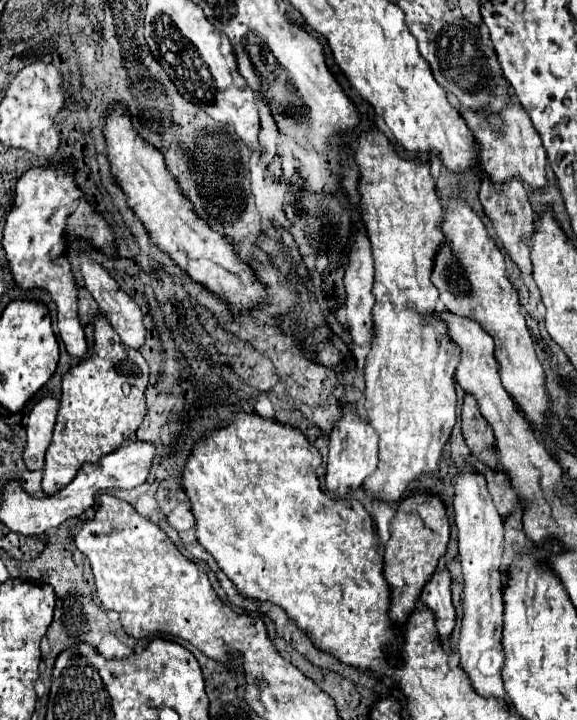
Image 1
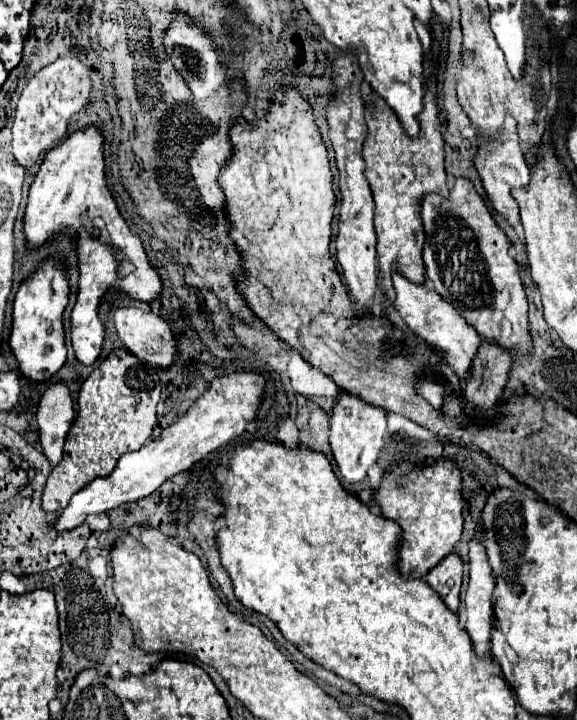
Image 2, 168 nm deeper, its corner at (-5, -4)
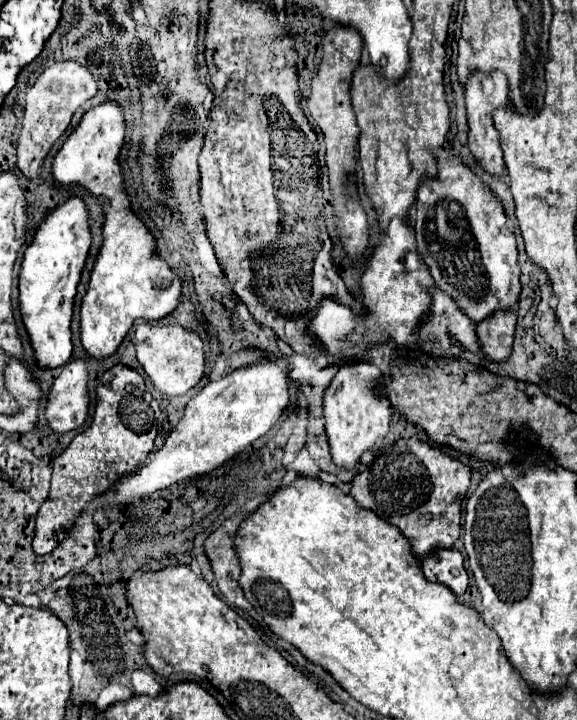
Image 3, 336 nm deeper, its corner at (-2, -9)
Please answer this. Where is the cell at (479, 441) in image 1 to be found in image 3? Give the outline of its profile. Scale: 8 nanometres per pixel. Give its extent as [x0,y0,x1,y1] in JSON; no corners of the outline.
[476,308,518,362]

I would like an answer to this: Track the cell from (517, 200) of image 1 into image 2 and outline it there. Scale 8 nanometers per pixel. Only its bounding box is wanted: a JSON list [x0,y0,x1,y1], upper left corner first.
[475,117,529,229]

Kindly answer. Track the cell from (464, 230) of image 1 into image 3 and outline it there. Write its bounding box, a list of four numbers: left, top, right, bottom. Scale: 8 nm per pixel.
[414,152,520,322]

